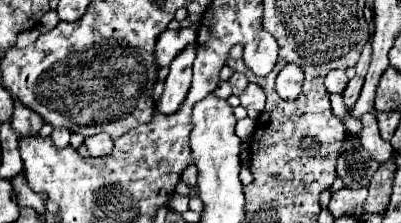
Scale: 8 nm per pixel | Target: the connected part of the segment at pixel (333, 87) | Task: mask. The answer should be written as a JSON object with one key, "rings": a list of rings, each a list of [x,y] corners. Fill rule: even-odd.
{"rings":[[[332,70],[326,76],[326,90],[330,94],[342,94],[346,90],[346,84],[348,84],[348,76],[344,70]]]}

